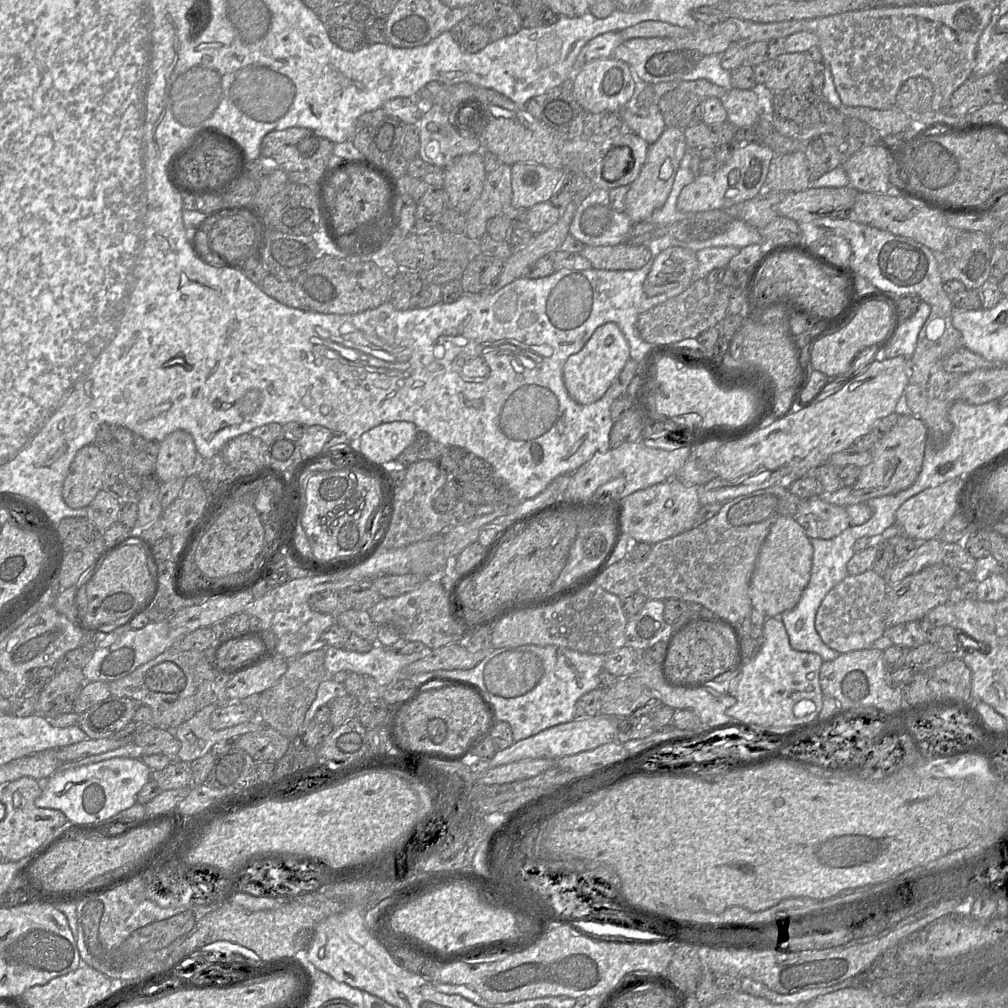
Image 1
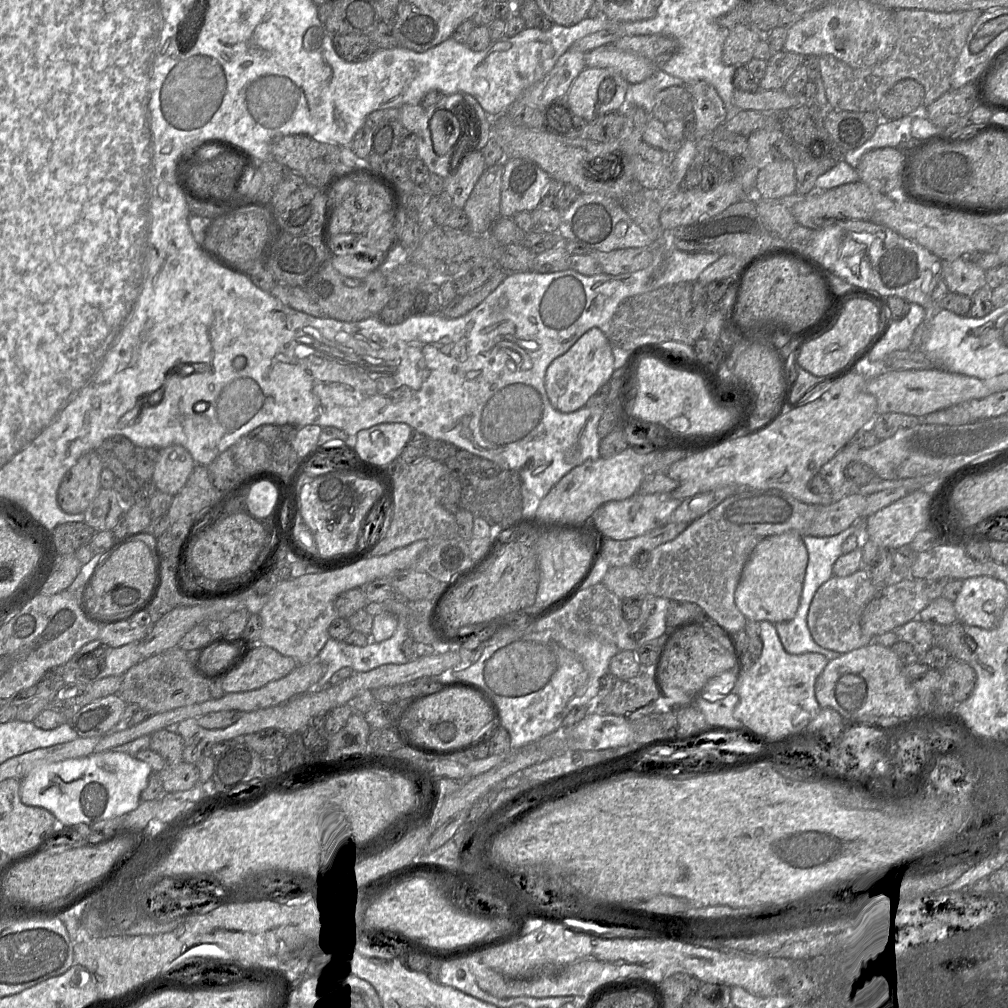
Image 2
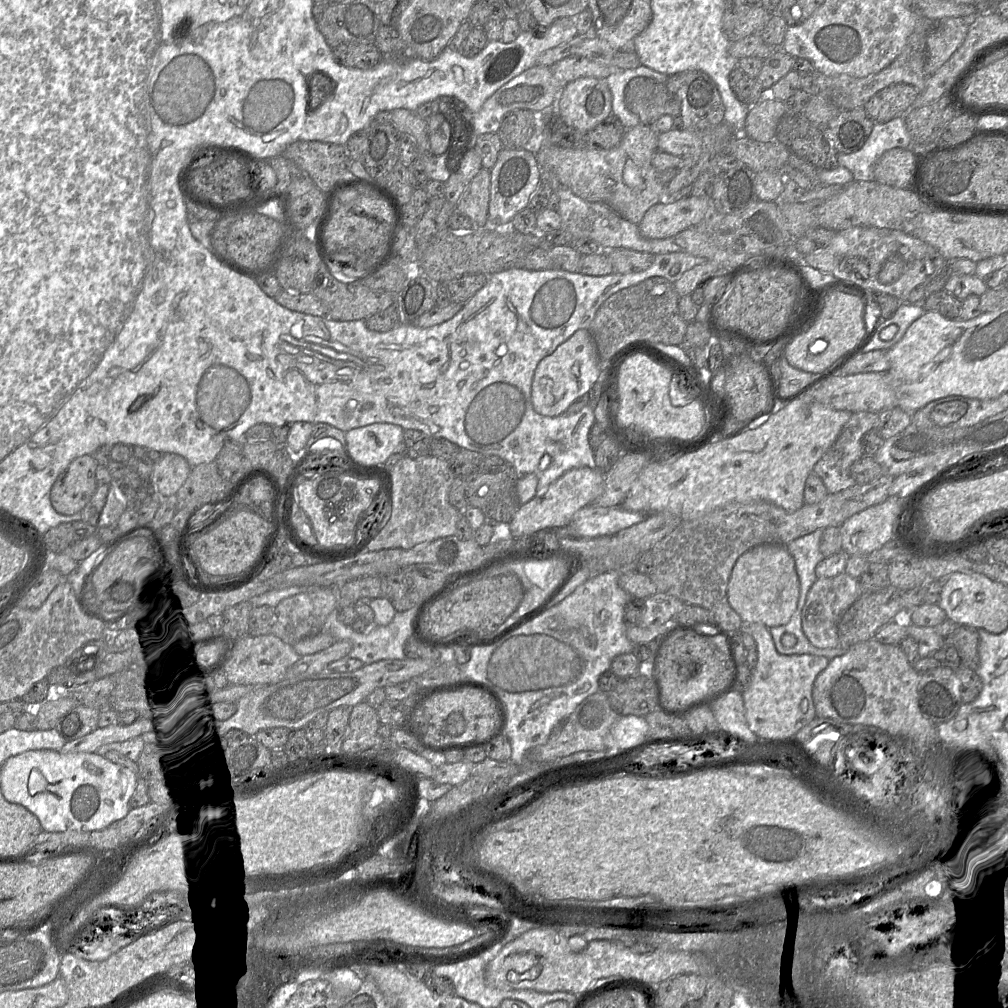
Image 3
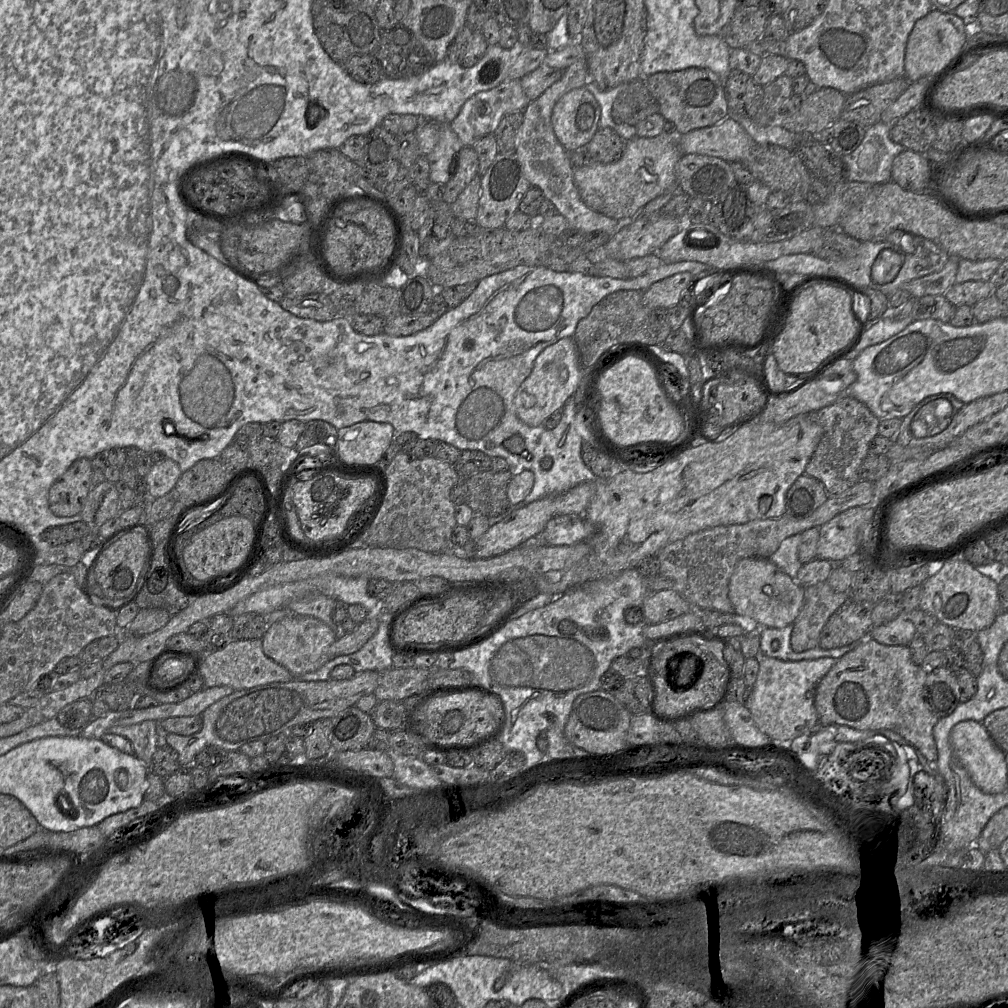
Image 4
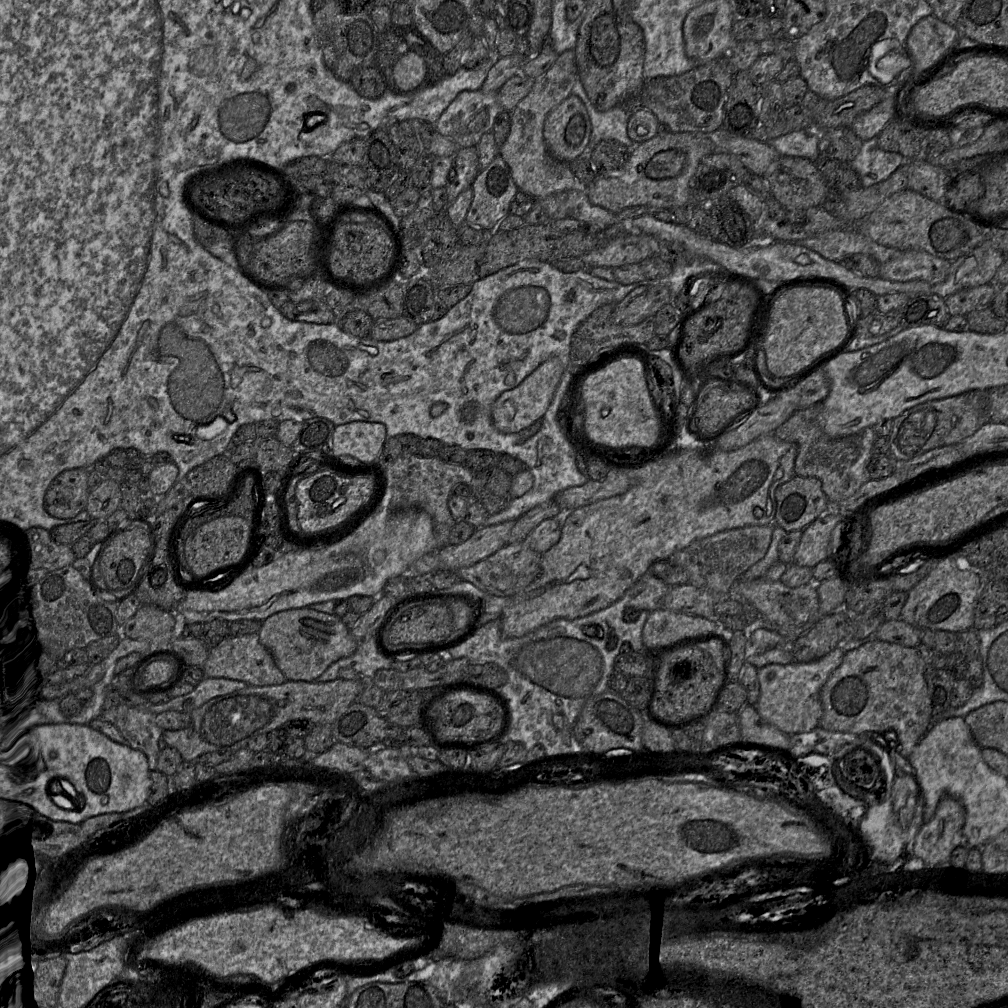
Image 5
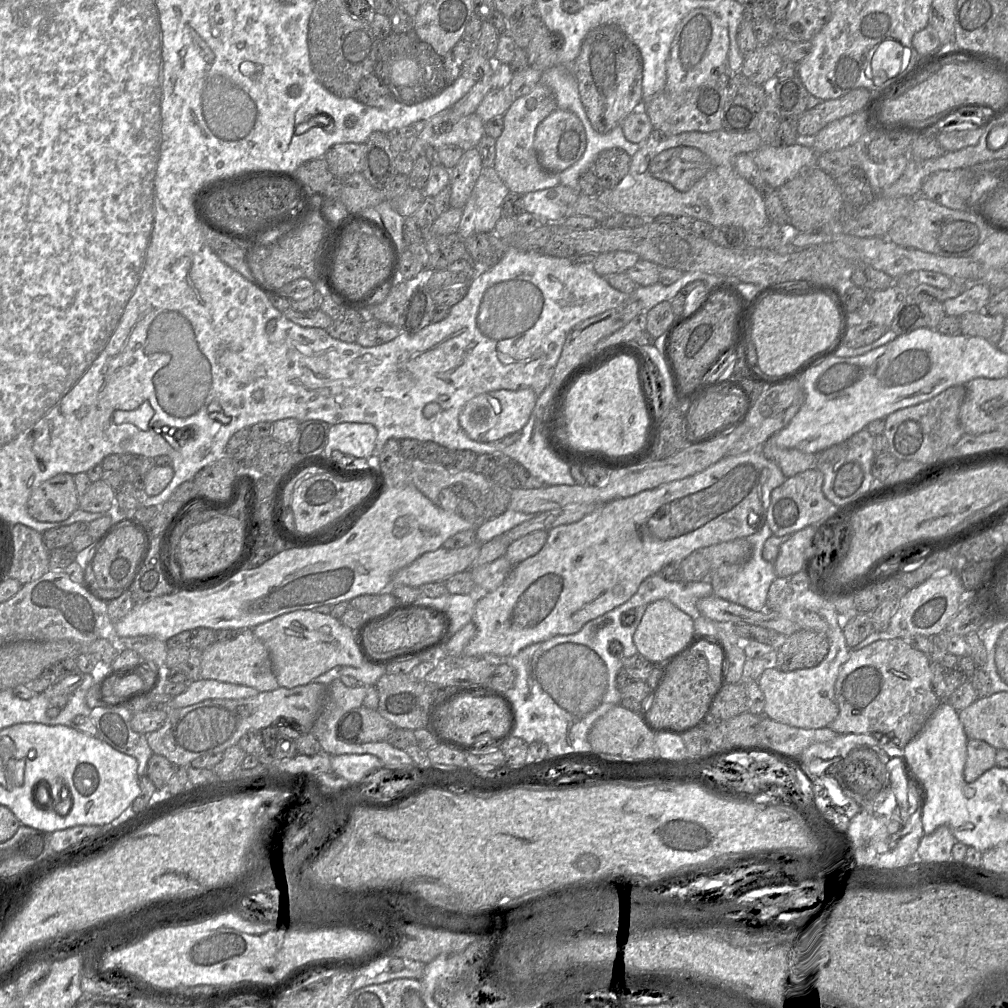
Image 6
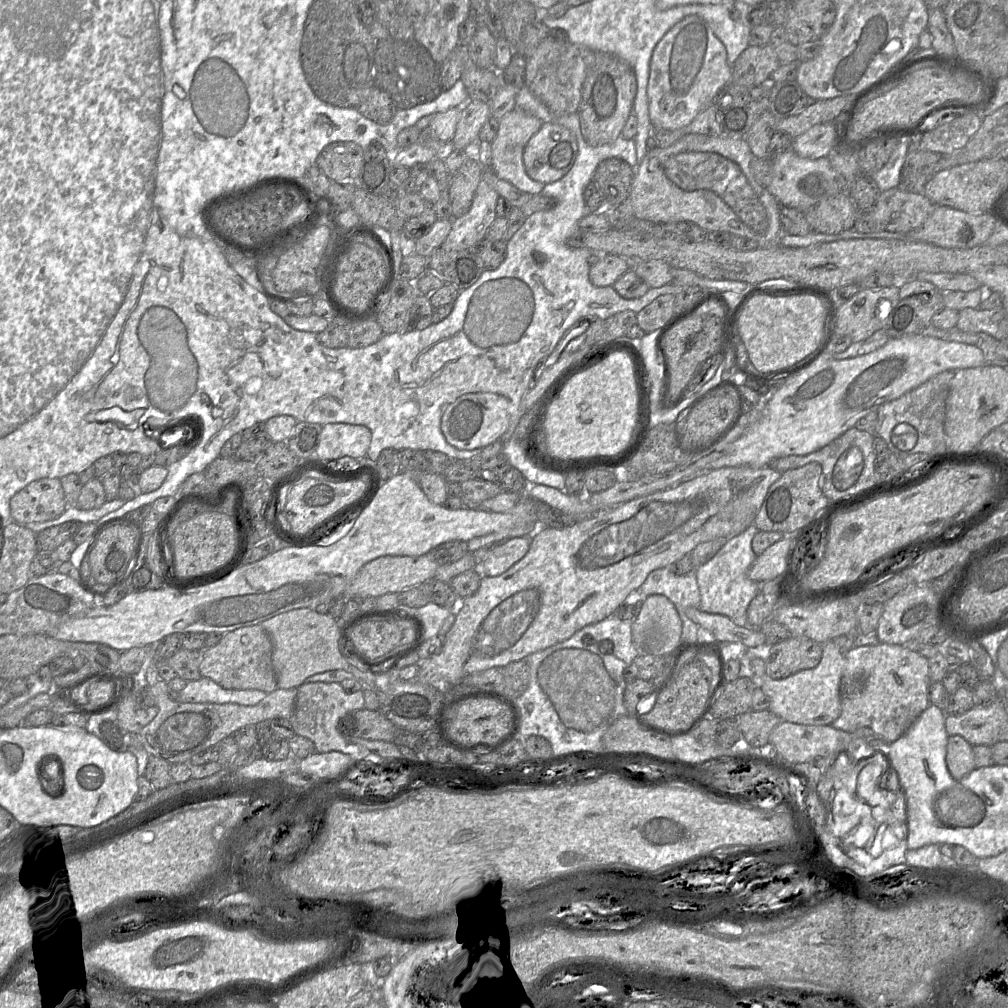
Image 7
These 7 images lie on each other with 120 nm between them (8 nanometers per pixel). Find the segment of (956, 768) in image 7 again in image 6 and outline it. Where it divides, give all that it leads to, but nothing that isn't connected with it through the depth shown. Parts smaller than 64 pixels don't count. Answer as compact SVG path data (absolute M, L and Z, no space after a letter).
M969 739L967 742L967 758L964 767L964 780L974 782L987 770L996 765L997 750L981 740Z

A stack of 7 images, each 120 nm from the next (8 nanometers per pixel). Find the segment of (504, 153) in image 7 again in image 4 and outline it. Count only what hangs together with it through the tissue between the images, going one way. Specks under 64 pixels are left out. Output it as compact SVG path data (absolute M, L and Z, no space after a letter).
M580 59L565 68L562 77L523 110L523 123L515 137L514 152L531 187L542 191L544 198L553 203L558 214L565 217L569 228L585 233L604 232L611 237L623 227L620 227L616 219L588 208L581 200L574 182L574 168L570 162L569 152L557 140L551 123L556 102L569 91L584 87L588 81L589 72L585 59Z

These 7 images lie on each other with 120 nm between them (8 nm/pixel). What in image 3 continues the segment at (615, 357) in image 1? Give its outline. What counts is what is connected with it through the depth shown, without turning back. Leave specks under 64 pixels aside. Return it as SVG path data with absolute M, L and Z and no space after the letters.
M579 329L538 363L531 387L534 410L547 417L562 415L575 400L592 388L600 374L601 361L592 335L587 329Z

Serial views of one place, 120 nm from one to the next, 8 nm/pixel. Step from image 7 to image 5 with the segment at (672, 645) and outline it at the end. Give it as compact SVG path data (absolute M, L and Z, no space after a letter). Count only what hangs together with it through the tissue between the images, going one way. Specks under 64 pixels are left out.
M665 608L649 613L642 630L642 641L647 649L669 644L679 638L700 633L724 634L719 622Z

